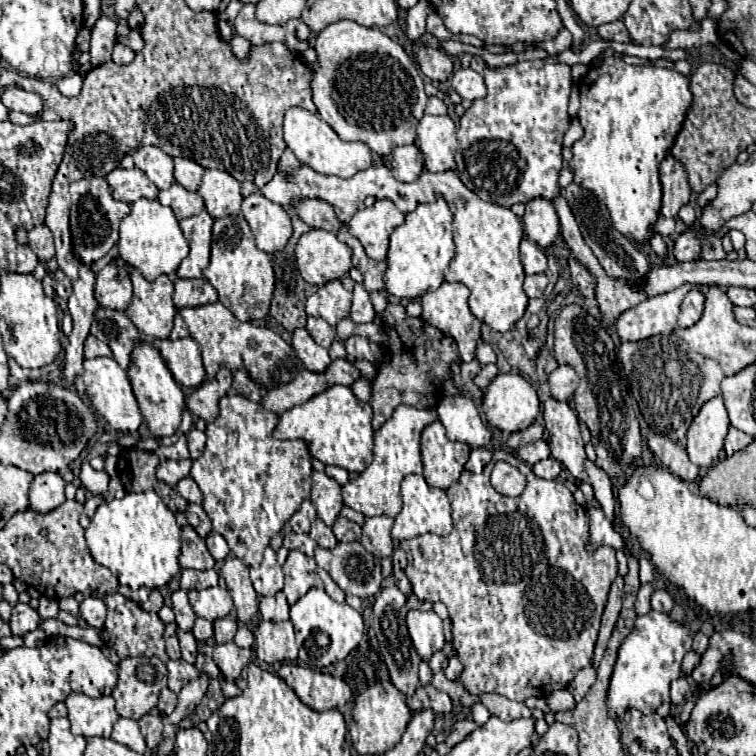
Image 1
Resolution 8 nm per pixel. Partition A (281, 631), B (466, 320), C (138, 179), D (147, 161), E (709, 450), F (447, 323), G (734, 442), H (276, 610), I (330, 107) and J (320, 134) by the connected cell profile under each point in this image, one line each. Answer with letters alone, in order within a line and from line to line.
A
B F
C
D
E
G
H
I
J

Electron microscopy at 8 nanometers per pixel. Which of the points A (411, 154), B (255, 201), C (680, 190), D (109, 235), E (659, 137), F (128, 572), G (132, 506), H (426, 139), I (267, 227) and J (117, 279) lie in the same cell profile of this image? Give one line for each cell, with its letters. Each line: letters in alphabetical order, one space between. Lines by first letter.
A
B I
C
D
E
F G
H
J

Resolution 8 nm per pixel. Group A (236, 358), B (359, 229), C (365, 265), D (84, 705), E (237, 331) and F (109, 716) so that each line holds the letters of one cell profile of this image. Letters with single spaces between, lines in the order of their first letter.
A E
B
C
D F

